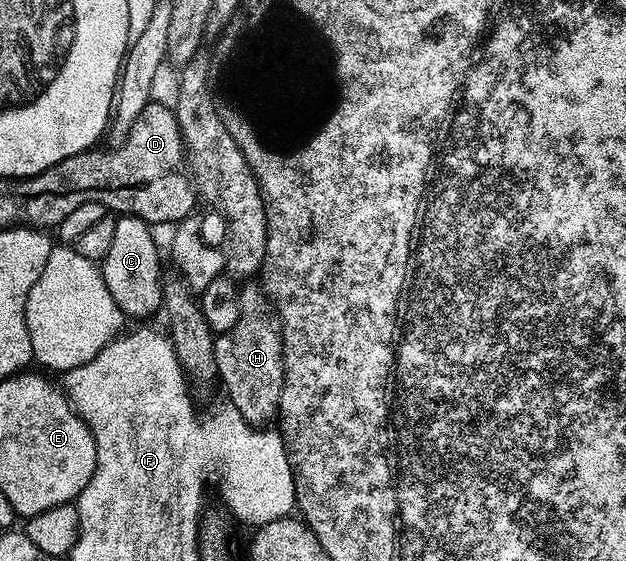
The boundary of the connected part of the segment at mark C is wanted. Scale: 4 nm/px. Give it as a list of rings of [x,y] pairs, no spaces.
[[[129,214],[119,215],[116,219],[116,231],[112,234],[112,246],[108,246],[108,254],[100,262],[104,286],[108,286],[108,294],[120,306],[123,317],[150,316],[154,311],[162,308],[162,260],[158,257],[158,244],[154,241],[155,229],[138,216]]]

